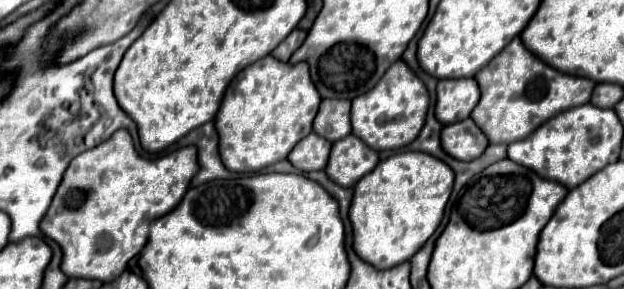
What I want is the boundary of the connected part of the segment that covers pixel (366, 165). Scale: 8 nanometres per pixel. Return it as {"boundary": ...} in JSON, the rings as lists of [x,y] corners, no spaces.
{"boundary":[[[354,134],[334,142],[330,152],[330,162],[326,174],[340,186],[354,186],[364,174],[368,174],[378,164],[378,152],[368,144],[360,142]]]}

